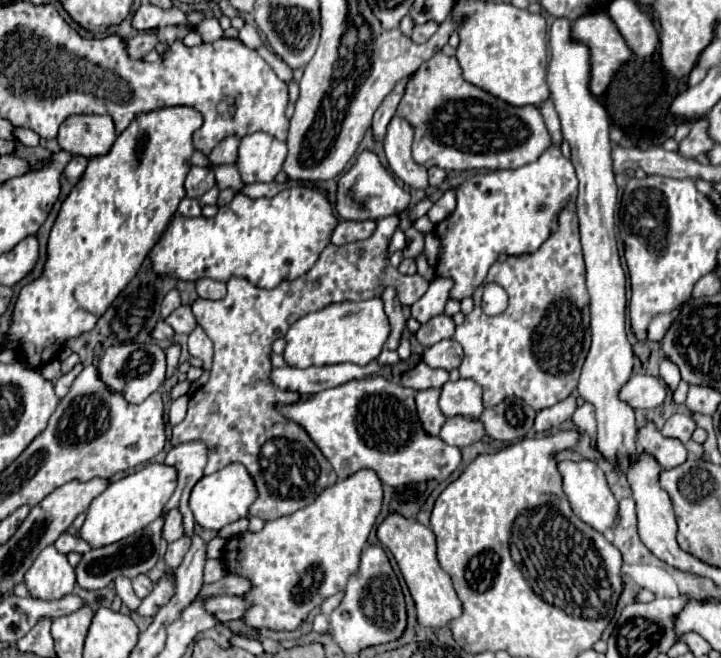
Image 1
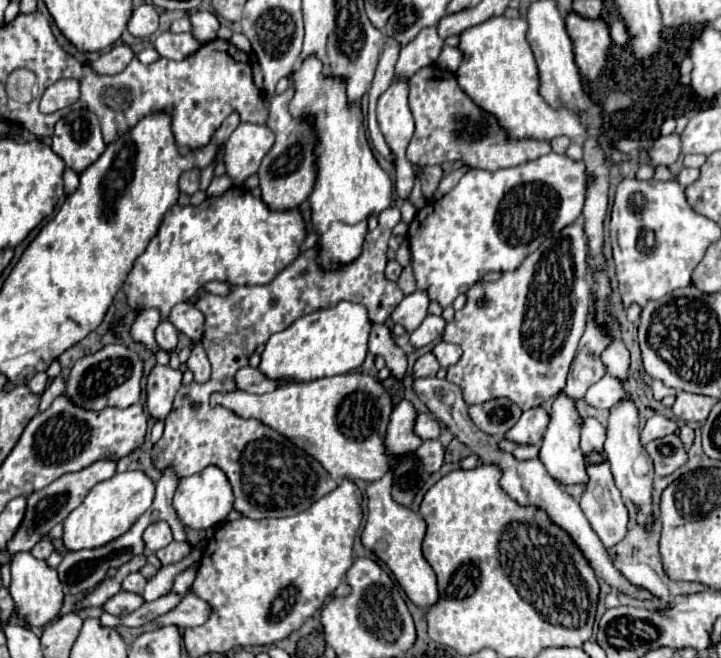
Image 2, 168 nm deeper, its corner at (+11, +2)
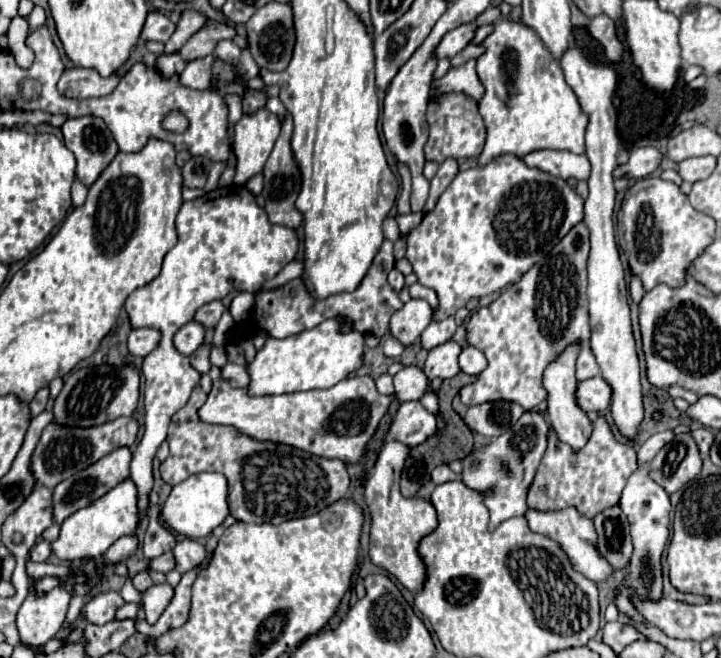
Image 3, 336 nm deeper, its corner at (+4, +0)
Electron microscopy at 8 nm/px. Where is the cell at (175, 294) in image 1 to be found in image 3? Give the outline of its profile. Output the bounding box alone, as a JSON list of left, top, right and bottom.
[128,327,160,357]

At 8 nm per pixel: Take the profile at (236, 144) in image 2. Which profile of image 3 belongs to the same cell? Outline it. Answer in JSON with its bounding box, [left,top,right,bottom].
[232,109,280,185]

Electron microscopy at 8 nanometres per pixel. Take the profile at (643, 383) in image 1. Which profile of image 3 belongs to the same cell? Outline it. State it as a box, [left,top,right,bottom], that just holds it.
[578,375,612,413]

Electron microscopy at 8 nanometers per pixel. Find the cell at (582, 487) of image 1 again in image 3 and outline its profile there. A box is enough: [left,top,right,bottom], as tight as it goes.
[544,345,592,451]

